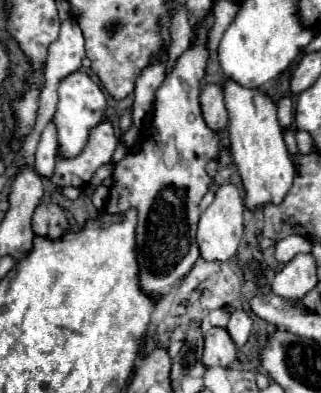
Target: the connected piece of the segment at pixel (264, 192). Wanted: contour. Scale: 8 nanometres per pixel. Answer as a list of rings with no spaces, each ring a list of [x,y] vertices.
[[[232,79],[222,85],[226,109],[230,113],[230,151],[246,189],[246,205],[250,209],[264,207],[264,203],[280,203],[294,181],[294,165],[290,161],[282,127],[276,117],[276,103],[262,89],[246,89]]]

